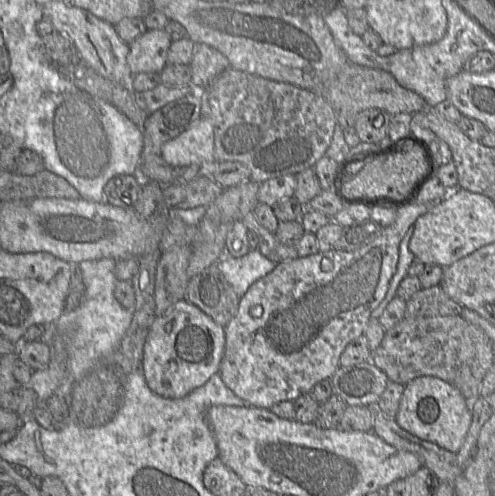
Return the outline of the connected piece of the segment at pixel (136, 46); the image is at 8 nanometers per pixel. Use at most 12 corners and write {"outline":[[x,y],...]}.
{"outline":[[147,29],[129,44],[134,75],[167,65],[172,43],[164,29]]}

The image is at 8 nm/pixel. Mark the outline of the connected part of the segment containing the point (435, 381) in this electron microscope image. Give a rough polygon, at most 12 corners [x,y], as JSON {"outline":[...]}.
{"outline":[[405,385],[395,420],[457,454],[472,406],[455,386]]}

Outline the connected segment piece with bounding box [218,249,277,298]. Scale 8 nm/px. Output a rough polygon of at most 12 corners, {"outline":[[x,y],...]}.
{"outline":[[258,249],[218,267],[239,298],[276,265]]}

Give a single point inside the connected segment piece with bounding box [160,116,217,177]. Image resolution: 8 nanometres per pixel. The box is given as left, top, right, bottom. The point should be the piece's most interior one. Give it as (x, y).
(195, 145)

